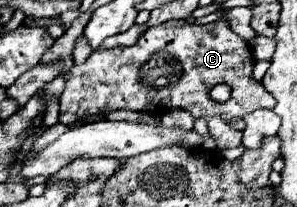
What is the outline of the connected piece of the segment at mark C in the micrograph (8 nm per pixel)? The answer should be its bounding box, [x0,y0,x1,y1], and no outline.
[59,21,275,125]

